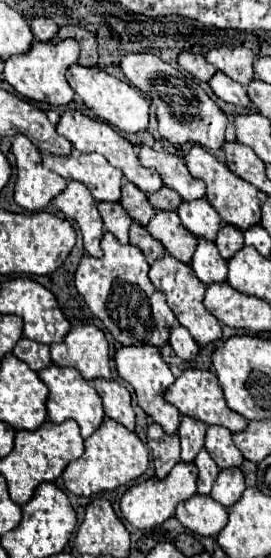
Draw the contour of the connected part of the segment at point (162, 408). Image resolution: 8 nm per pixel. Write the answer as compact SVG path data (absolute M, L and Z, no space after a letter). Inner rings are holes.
M143 345L143 347L121 347L115 355L115 363L117 363L117 371L121 375L121 379L125 379L133 389L135 389L135 395L137 395L137 403L139 407L155 421L163 427L165 433L177 433L179 429L179 421L181 421L181 413L169 405L163 395L165 391L173 385L175 377L171 373L171 369L167 367L167 363L161 359L161 353L159 349L151 347L151 345Z

